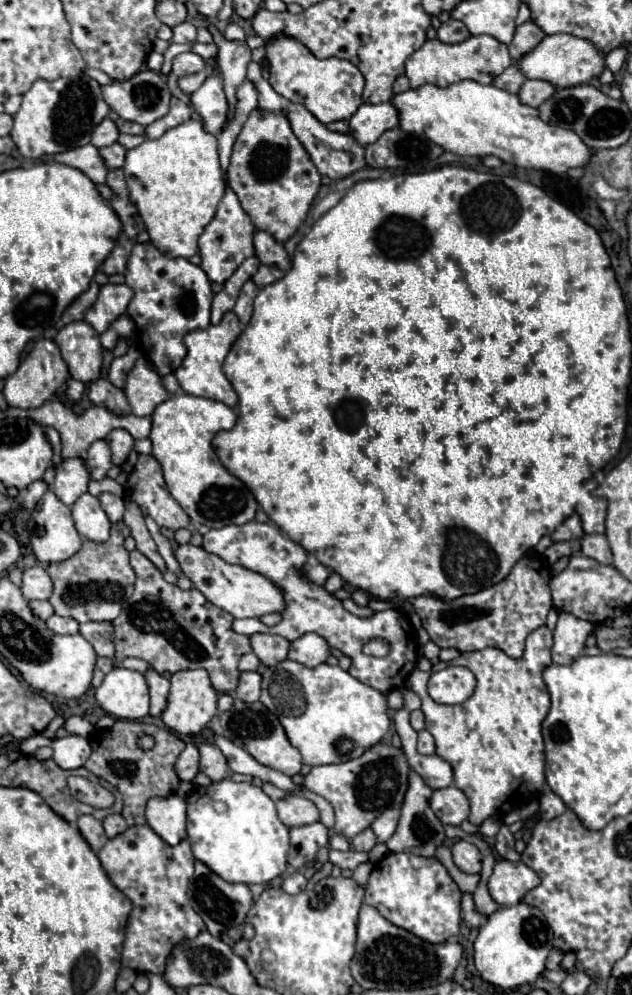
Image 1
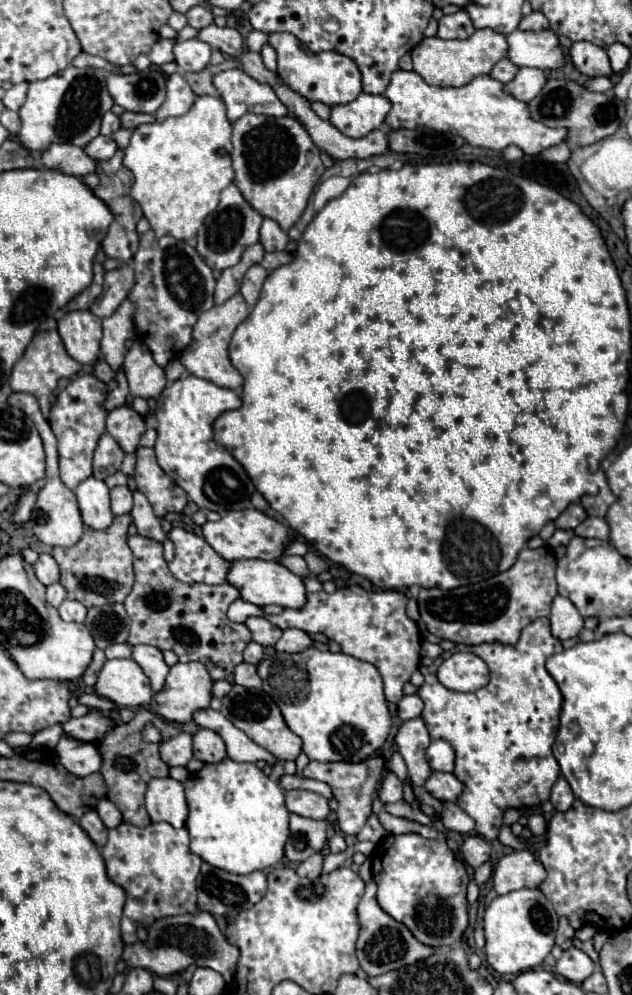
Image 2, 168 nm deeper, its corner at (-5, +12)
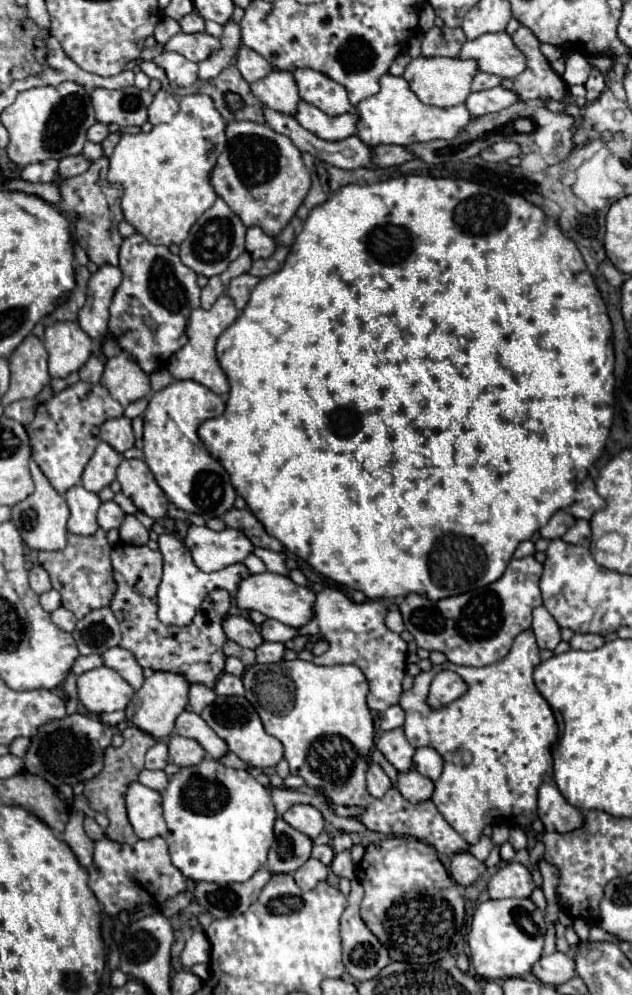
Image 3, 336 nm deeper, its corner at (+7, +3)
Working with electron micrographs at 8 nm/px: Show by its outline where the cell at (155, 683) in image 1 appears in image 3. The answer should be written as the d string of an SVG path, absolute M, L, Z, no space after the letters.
M113 647L103 653L103 659L105 659L105 665L115 669L133 689L139 689L143 685L143 681L145 681L143 669L131 651L127 651L123 647Z

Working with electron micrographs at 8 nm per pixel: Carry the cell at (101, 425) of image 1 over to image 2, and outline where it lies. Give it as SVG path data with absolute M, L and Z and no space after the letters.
M119 370L119 374L117 374L117 382L119 382L119 386L117 386L115 390L109 392L109 398L107 398L107 402L105 402L105 408L107 408L107 410L113 410L113 408L123 406L123 404L125 404L125 396L129 394L127 380L125 380L123 370Z

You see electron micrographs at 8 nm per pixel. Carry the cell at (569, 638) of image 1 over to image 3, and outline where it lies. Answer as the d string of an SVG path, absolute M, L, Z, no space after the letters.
M535 607L533 609L533 633L537 637L537 645L541 649L555 649L557 643L561 641L561 631L557 621L549 615L545 607Z

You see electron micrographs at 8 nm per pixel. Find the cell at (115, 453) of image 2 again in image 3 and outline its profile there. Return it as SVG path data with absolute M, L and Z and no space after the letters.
M101 441L83 471L83 487L87 491L99 493L115 479L115 471L119 463L121 463L121 455L113 447Z

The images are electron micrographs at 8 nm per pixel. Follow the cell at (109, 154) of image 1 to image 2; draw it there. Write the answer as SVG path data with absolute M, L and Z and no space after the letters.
M99 134L99 136L93 138L93 142L89 142L83 150L85 150L85 154L87 154L89 158L93 158L93 160L109 160L109 158L115 154L117 144L113 142L113 138Z

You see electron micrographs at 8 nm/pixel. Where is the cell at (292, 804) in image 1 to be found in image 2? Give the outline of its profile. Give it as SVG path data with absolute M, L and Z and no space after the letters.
M291 790L285 794L287 810L313 820L327 820L331 808L327 798L309 790Z

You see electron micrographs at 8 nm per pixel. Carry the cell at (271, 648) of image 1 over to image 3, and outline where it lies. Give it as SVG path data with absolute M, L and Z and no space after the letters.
M241 615L227 617L223 621L223 631L225 631L225 635L231 641L235 641L241 647L247 647L247 649L257 649L263 643L263 639L261 639L255 623L251 619L241 617Z

